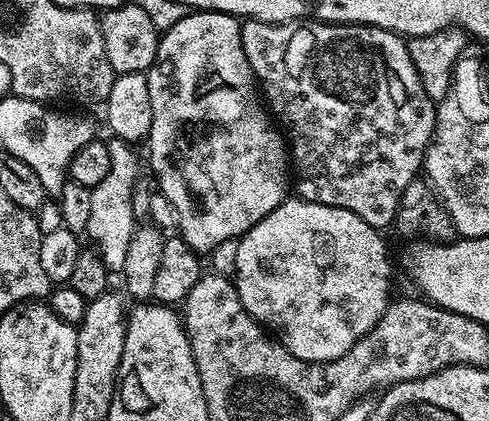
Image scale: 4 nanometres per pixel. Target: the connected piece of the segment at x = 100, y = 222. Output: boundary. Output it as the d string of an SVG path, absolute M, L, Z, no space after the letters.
M113 137L108 140L109 152L111 153L111 170L107 177L99 181L97 187L92 188L91 217L87 220L88 238L93 238L92 246L101 254L110 272L117 273L122 270L127 256L127 247L131 243L135 230L131 197L132 186L138 183L137 155L130 144Z

